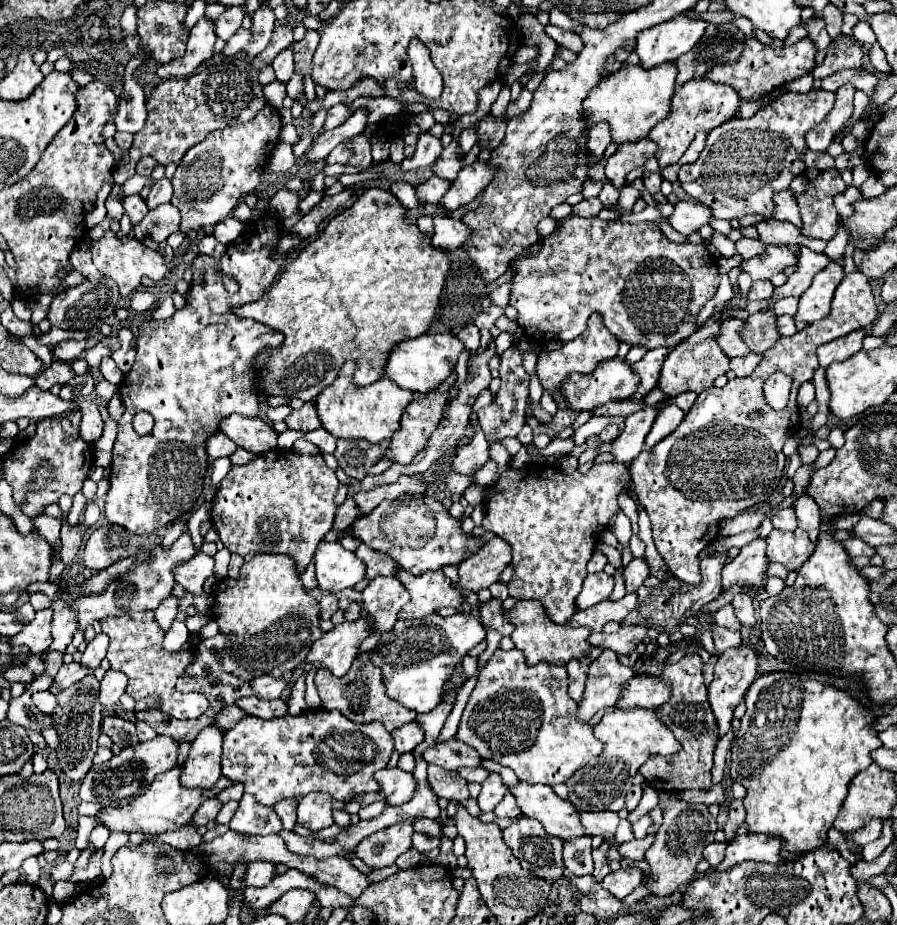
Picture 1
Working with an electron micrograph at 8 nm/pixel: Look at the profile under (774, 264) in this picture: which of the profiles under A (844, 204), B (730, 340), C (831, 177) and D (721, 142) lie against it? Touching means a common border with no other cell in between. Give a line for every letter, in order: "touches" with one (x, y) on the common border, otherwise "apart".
A: apart
B: apart
C: apart
D: apart

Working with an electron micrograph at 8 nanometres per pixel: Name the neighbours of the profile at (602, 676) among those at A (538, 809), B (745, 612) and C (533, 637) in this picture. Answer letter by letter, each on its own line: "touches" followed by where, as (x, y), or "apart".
A: apart
B: apart
C: touches (595, 658)

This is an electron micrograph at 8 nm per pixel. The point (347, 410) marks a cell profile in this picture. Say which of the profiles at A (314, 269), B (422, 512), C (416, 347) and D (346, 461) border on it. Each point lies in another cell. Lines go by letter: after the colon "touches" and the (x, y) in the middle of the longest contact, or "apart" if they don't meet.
A: touches (352, 377)
B: apart
C: touches (399, 385)
D: touches (364, 438)

